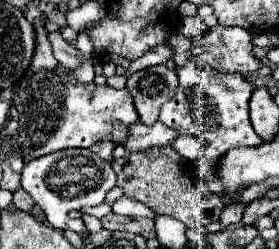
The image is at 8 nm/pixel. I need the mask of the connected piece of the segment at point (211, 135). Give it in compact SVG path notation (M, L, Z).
M189 58L183 66L177 66L175 72L179 76L179 90L175 98L161 106L159 120L179 130L179 134L193 134L207 144L205 154L197 162L197 174L207 182L211 192L219 194L219 182L211 182L211 178L207 178L211 162L215 162L215 158L219 158L219 154L223 154L223 150L229 150L231 146L255 146L255 142L261 142L249 122L247 110L247 98L251 96L251 90L255 86L243 74L219 72L199 58Z

